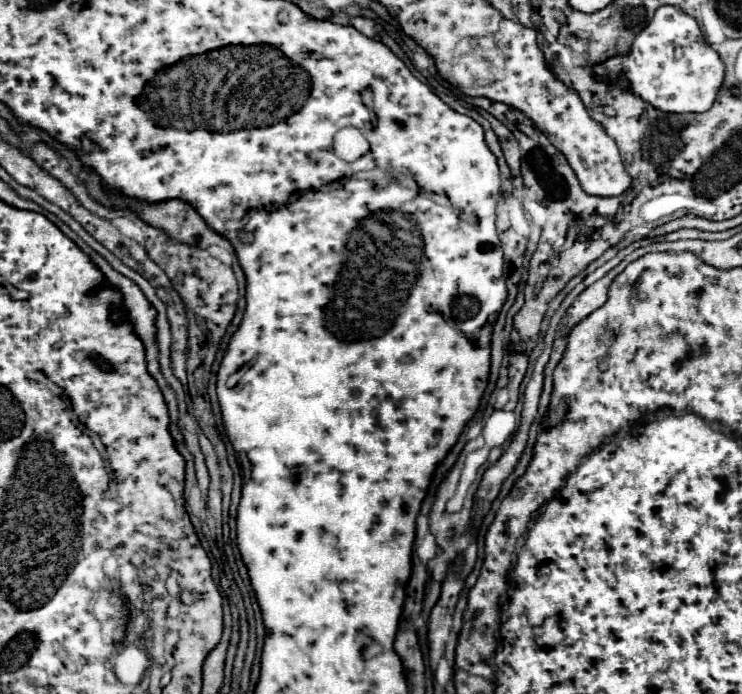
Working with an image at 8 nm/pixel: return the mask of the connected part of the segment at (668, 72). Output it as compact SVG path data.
M658 8L652 22L648 24L648 28L644 28L636 40L632 42L630 50L626 54L614 54L614 58L606 58L600 64L596 64L596 74L594 74L596 82L610 82L610 84L618 84L624 82L626 90L638 98L642 98L644 102L654 104L658 110L662 112L706 112L716 96L718 90L722 86L724 80L724 64L720 60L720 56L706 44L696 20L692 16L688 16L682 10L676 8Z

